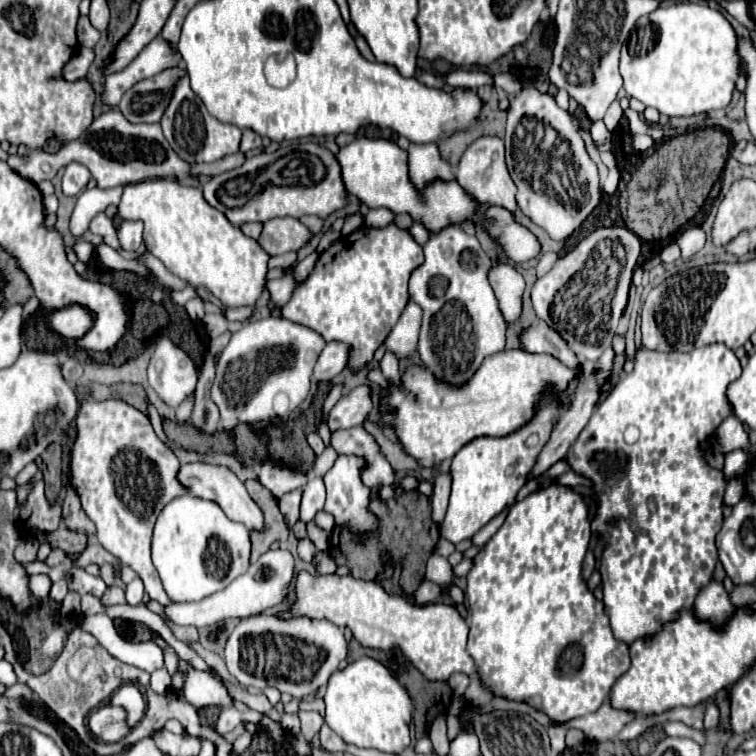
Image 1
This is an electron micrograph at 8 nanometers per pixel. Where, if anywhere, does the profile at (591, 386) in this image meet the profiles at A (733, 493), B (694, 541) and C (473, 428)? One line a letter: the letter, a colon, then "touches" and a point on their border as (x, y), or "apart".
A: apart
B: touches (579, 432)
C: touches (583, 376)

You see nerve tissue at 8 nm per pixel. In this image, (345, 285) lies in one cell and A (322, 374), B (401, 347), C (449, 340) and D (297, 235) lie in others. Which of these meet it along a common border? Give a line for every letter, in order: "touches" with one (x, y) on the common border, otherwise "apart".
A: touches (346, 344)
B: touches (396, 321)
C: touches (414, 270)
D: apart

